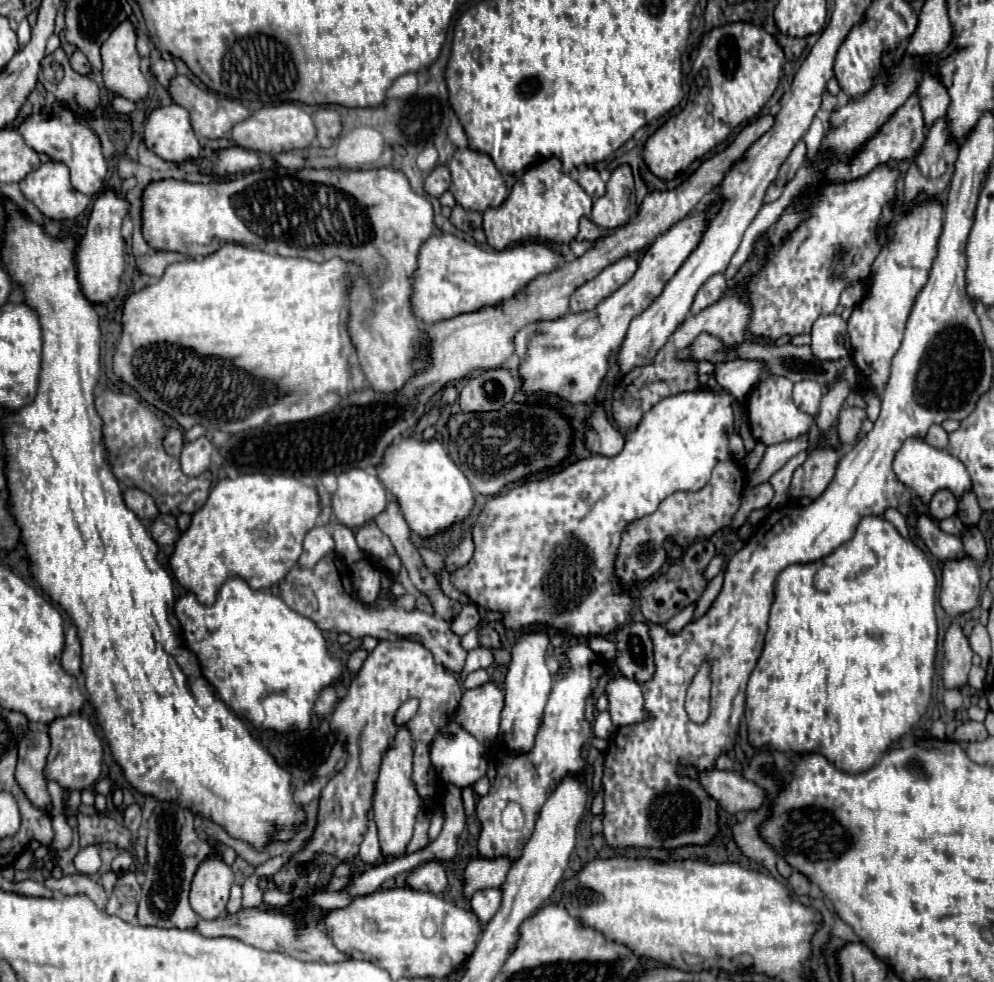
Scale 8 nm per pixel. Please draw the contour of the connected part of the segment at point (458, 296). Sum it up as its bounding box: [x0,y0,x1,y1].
[412,233,562,325]

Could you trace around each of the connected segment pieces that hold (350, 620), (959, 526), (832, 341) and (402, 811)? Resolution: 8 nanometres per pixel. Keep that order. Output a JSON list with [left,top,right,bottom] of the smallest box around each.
[[272,553,468,673],[938,515,964,537],[810,313,850,361],[374,725,422,855]]

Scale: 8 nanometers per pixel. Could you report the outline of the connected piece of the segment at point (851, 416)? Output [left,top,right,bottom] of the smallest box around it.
[838,407,866,443]

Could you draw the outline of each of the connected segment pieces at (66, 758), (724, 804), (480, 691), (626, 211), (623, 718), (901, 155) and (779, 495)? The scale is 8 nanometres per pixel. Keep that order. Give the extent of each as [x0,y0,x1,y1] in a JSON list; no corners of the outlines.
[[46,715,102,791],[700,769,764,813],[454,681,504,743],[590,165,636,229],[604,675,646,727],[826,93,926,183],[770,451,808,509]]

